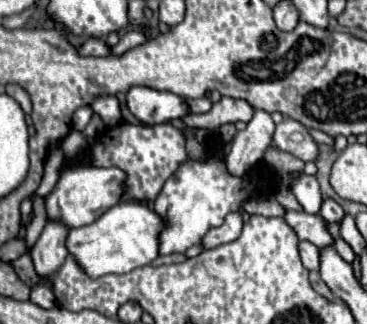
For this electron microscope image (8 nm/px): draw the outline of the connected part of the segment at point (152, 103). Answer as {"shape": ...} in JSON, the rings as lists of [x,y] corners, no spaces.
{"shape":[[[132,87],[128,91],[128,109],[138,121],[146,125],[158,125],[168,119],[180,119],[188,113],[182,97],[150,87]]]}

